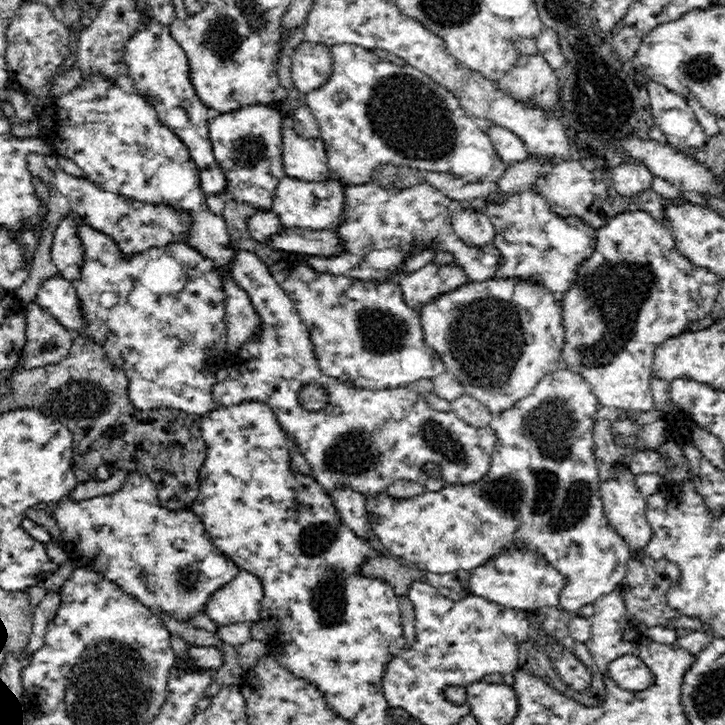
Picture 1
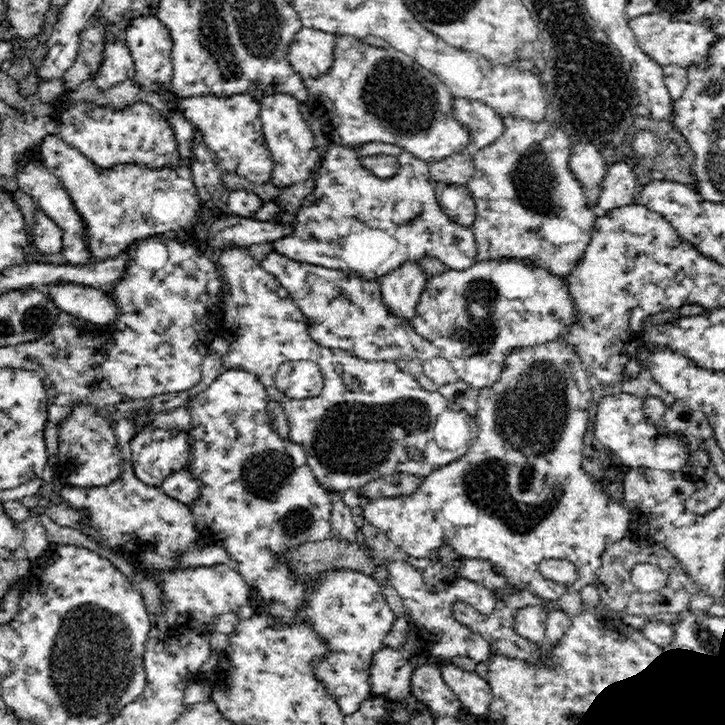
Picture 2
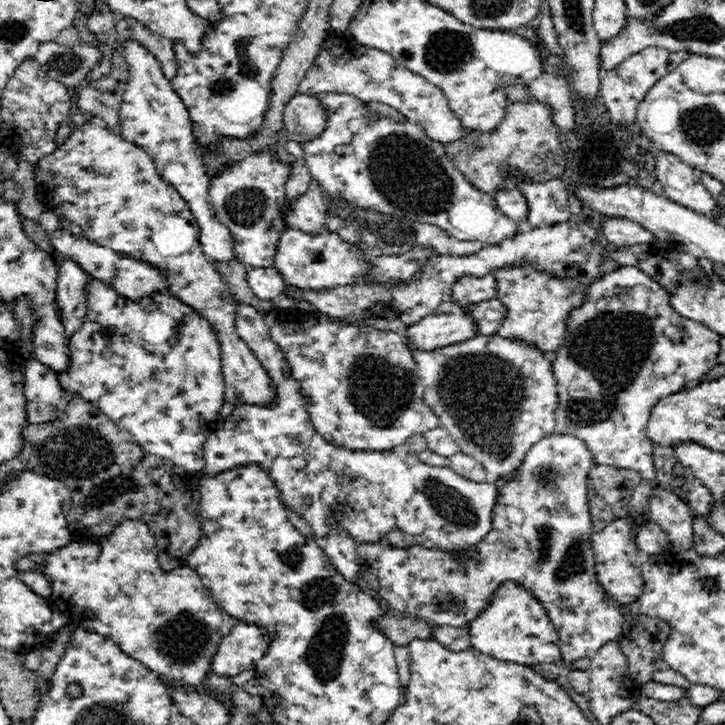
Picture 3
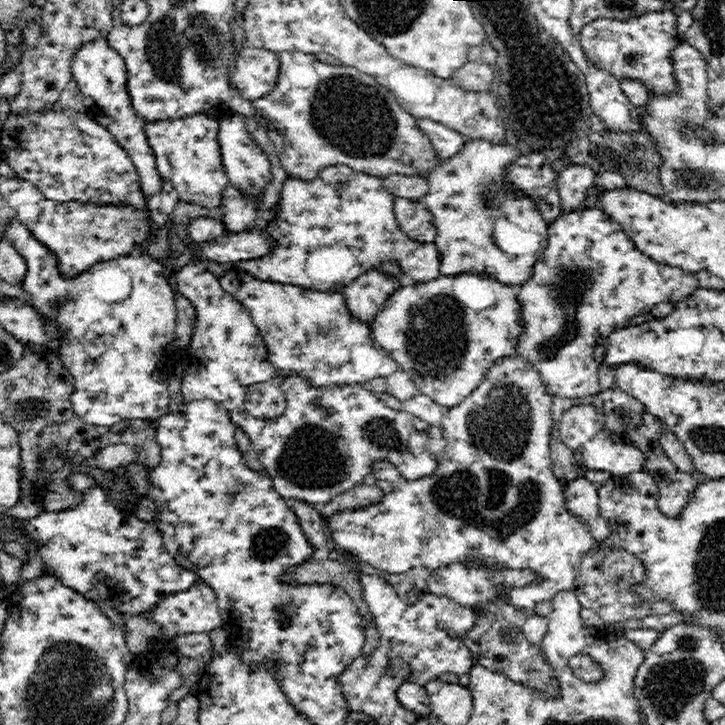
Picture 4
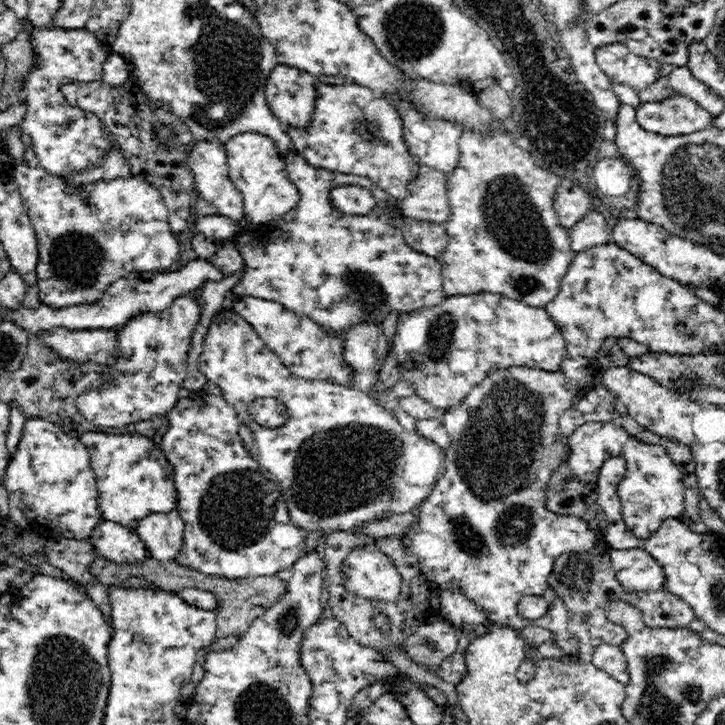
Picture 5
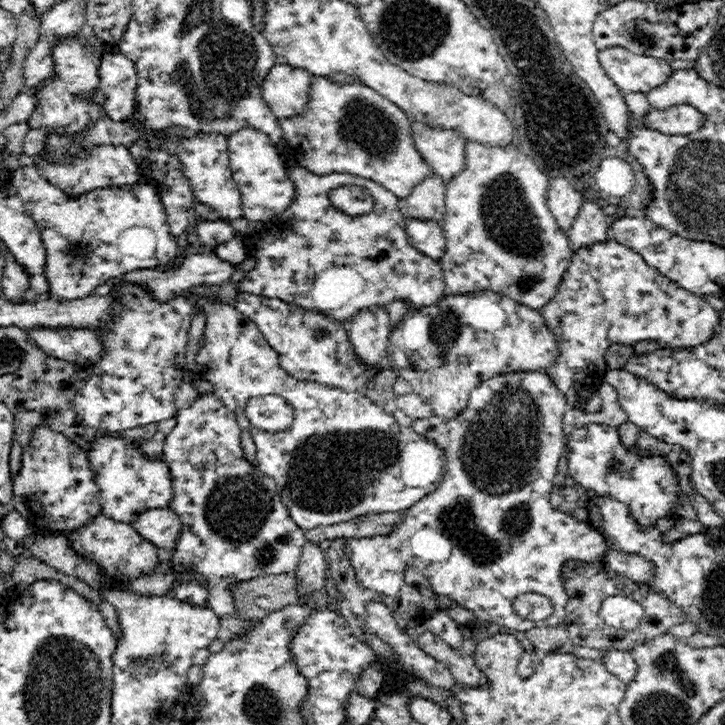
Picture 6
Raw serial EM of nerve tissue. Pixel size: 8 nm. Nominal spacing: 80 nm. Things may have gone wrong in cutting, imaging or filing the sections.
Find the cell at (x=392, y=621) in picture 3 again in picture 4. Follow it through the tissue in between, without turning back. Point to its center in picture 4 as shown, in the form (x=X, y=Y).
(x=332, y=572)

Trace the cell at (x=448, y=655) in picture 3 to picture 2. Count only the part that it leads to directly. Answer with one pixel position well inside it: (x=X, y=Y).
(x=434, y=637)

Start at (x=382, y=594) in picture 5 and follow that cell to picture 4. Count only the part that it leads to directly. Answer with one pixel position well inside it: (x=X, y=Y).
(x=494, y=500)

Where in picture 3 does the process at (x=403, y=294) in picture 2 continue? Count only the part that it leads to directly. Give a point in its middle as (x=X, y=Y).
(x=435, y=331)

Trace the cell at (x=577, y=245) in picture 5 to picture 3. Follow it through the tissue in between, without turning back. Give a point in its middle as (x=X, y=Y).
(x=624, y=233)

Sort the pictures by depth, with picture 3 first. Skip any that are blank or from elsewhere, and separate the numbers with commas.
3, 1, 4, 2, 6, 5

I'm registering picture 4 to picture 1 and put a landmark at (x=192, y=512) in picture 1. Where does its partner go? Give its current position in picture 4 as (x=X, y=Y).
(x=148, y=519)

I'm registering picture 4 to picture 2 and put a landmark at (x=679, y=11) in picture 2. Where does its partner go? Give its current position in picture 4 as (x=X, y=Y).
(x=627, y=15)

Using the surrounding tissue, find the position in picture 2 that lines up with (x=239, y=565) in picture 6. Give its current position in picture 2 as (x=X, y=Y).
(x=268, y=531)

